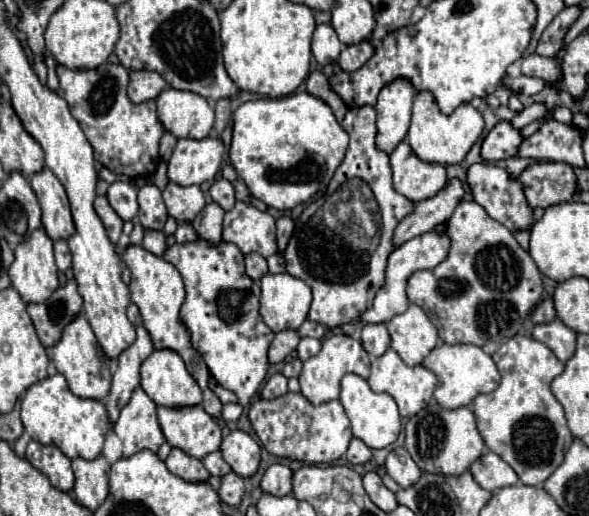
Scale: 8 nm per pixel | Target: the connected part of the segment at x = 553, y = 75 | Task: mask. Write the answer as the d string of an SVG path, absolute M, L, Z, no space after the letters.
M565 50L557 52L553 58L543 58L539 54L531 54L521 60L521 72L525 76L535 76L541 78L545 84L557 84L563 76L561 72L561 62L563 62Z

